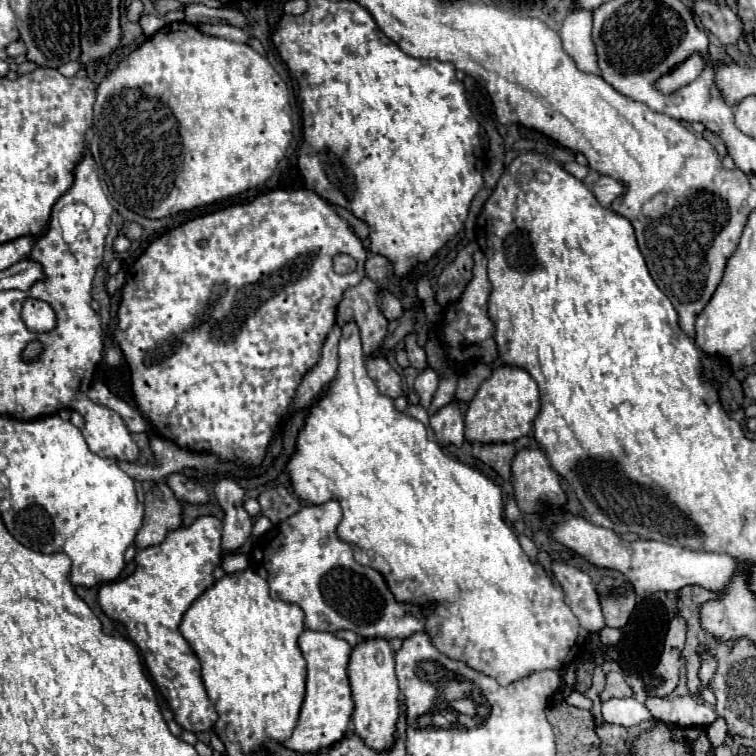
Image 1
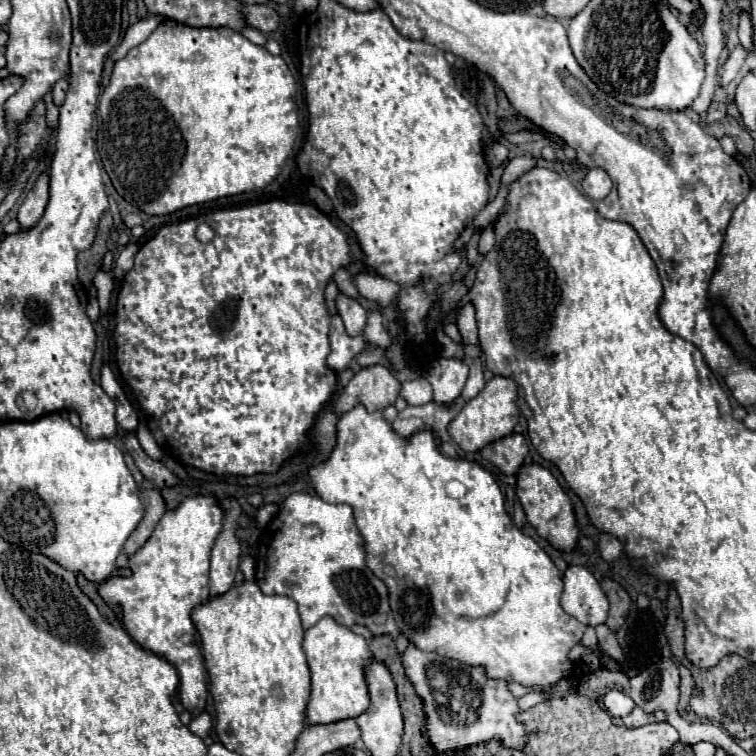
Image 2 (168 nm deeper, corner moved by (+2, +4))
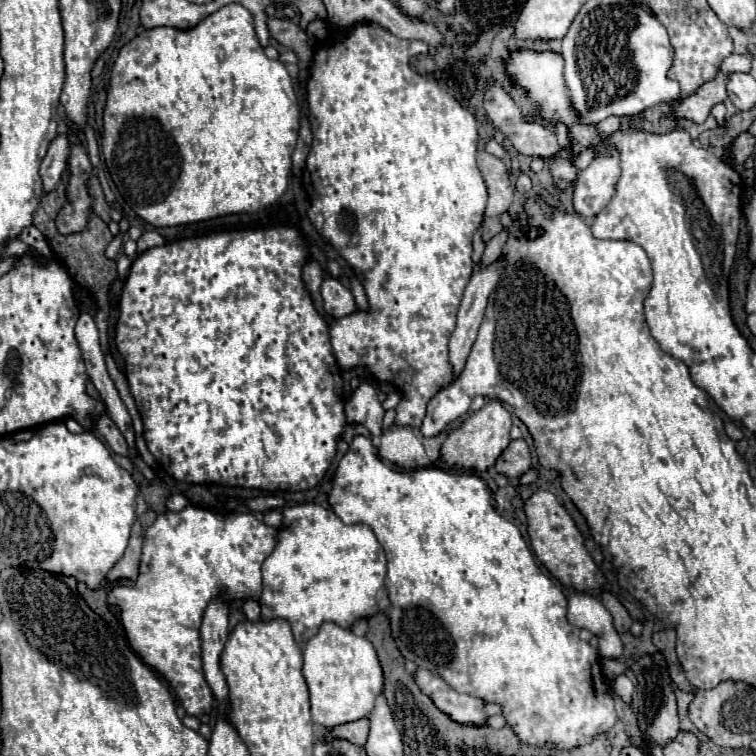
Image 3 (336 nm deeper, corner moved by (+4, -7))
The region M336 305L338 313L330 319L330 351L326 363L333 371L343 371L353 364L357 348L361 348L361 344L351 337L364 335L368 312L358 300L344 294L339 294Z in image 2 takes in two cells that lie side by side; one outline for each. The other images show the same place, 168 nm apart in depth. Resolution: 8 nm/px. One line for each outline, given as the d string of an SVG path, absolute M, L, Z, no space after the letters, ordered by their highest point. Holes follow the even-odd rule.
M339 294L336 305L347 334L353 337L364 335L368 322L368 312L364 306L358 300L352 300L344 294Z
M339 313L332 315L330 319L328 337L330 351L326 359L327 366L333 371L346 370L348 365L353 364L357 348L361 348L361 344L347 334Z

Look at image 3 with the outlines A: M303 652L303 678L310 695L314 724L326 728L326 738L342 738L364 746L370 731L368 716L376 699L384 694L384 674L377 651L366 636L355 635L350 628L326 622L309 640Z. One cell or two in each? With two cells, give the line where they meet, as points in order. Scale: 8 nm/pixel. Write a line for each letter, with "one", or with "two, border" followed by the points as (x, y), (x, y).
A: two, border (367, 717), (362, 716), (349, 722), (343, 722), (326, 730)

